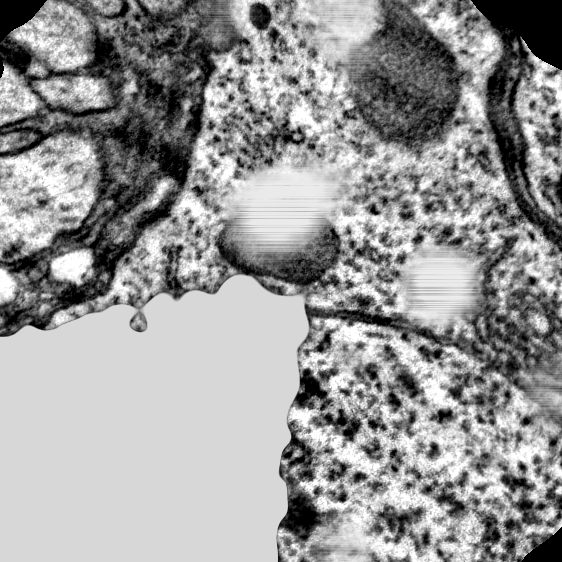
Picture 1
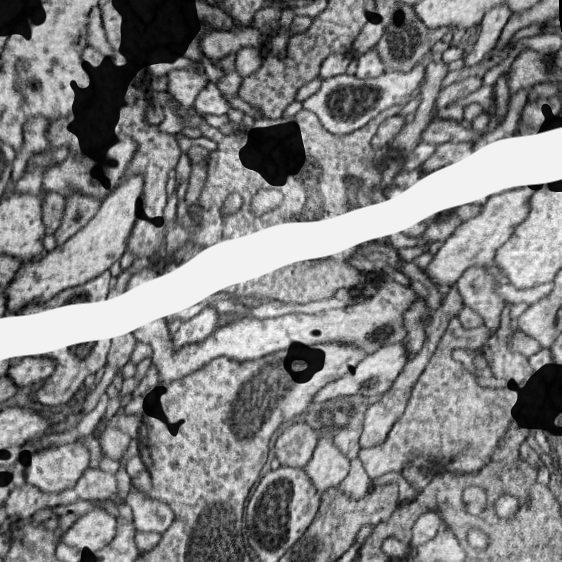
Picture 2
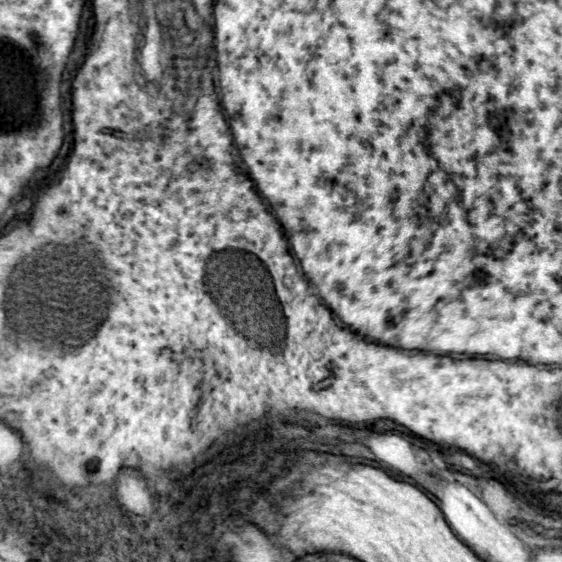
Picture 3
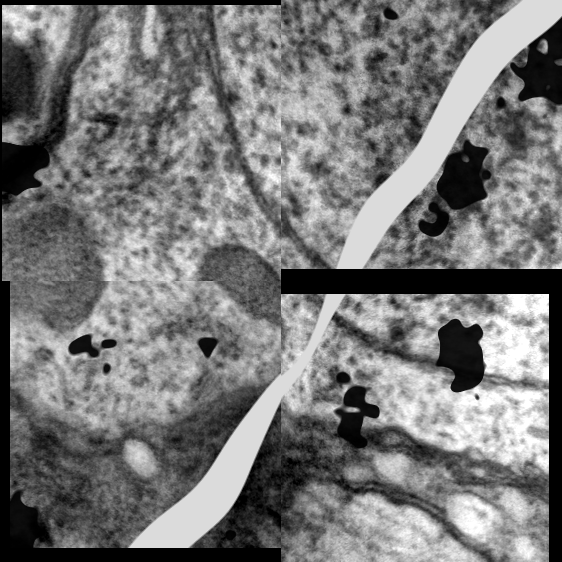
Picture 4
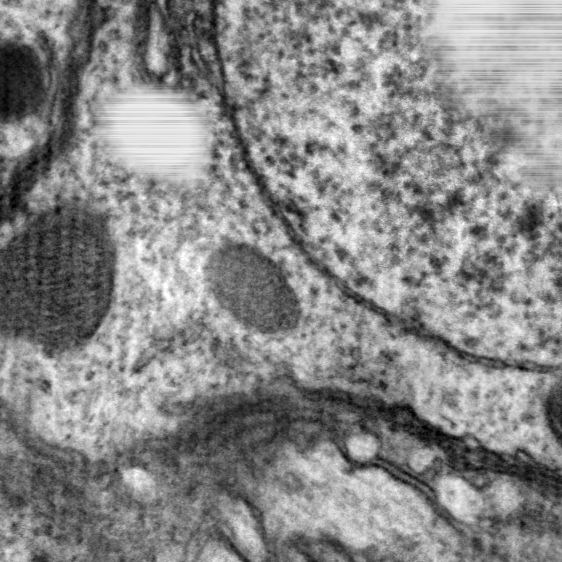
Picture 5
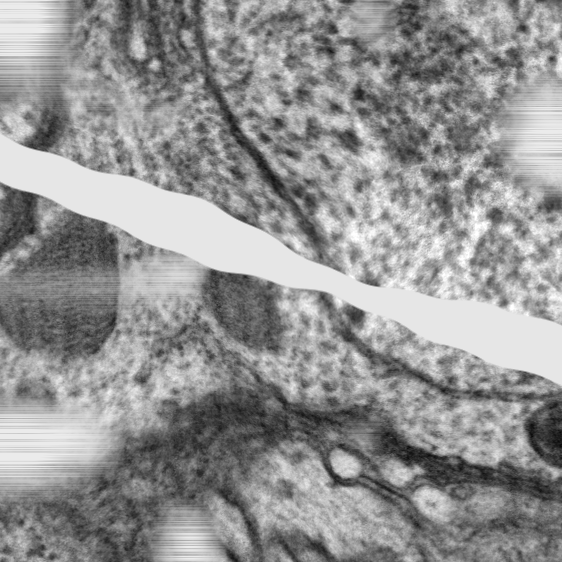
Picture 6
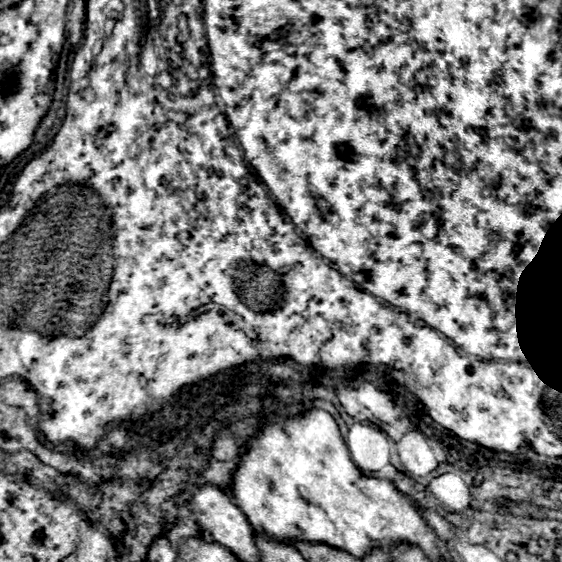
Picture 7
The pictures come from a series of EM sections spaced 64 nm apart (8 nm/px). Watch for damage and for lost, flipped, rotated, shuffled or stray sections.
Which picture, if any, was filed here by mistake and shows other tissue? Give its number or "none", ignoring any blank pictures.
2

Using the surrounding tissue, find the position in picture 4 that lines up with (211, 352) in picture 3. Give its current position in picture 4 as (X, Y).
(215, 330)

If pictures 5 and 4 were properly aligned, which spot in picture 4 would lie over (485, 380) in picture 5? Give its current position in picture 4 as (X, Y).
(486, 395)

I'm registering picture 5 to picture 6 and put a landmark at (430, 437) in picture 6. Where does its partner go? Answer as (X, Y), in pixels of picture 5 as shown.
(449, 411)

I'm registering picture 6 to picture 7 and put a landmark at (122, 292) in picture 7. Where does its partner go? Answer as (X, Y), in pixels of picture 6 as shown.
(125, 304)

